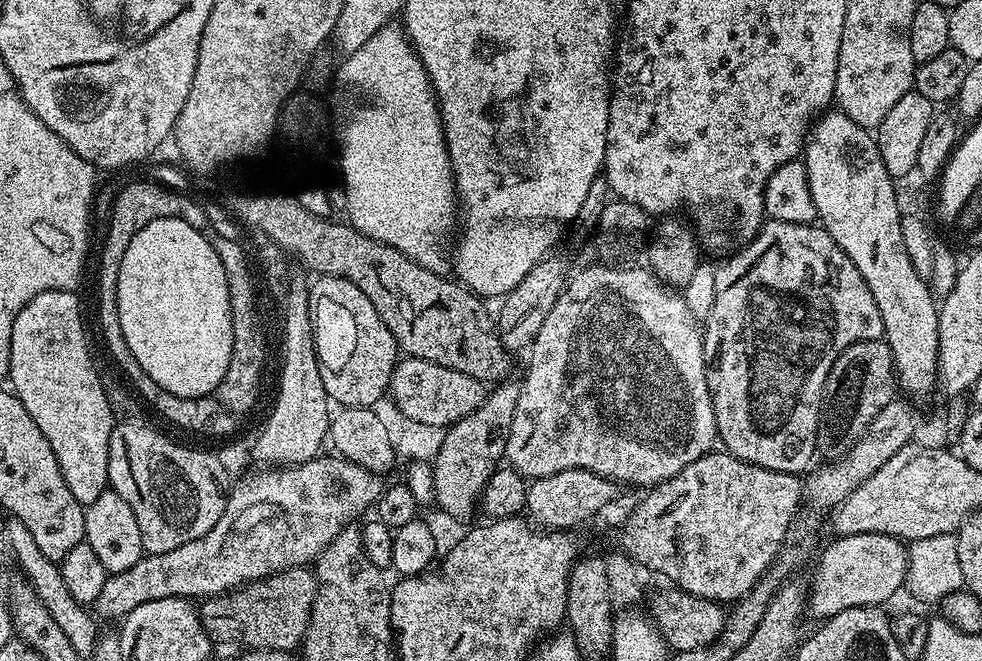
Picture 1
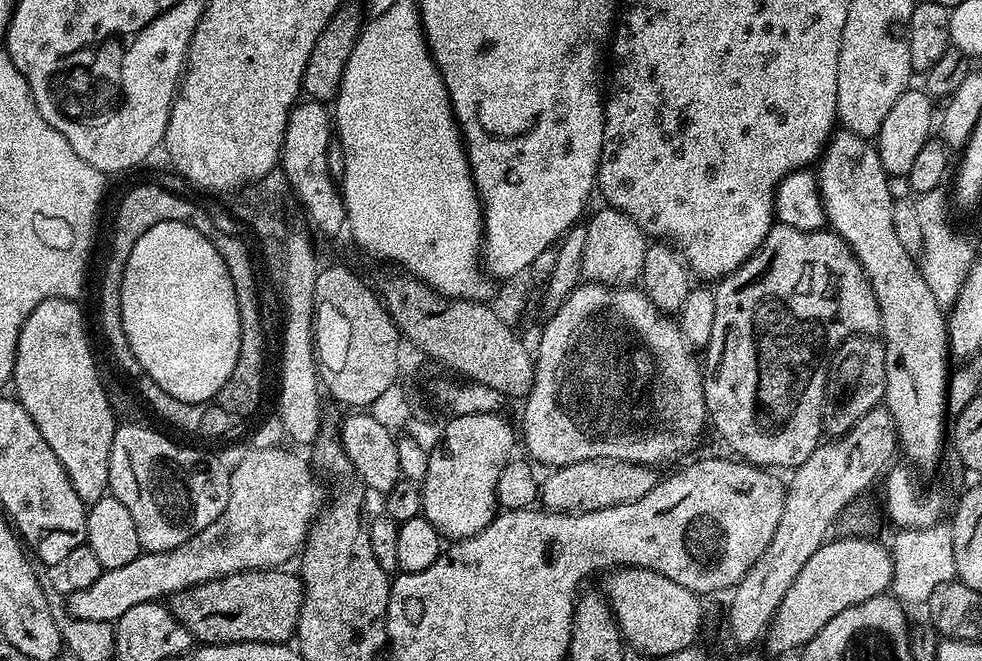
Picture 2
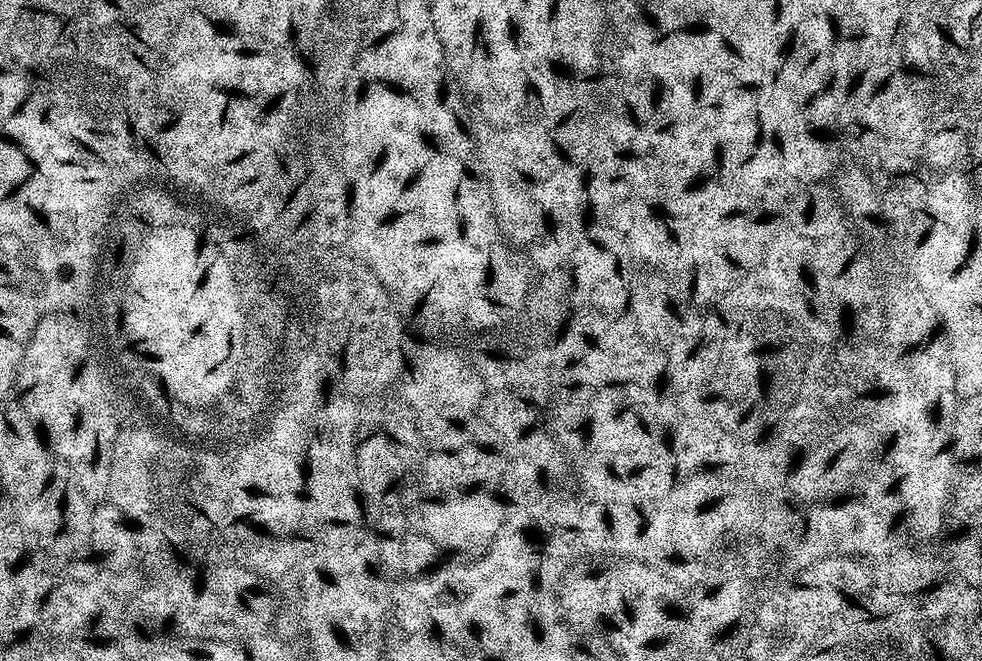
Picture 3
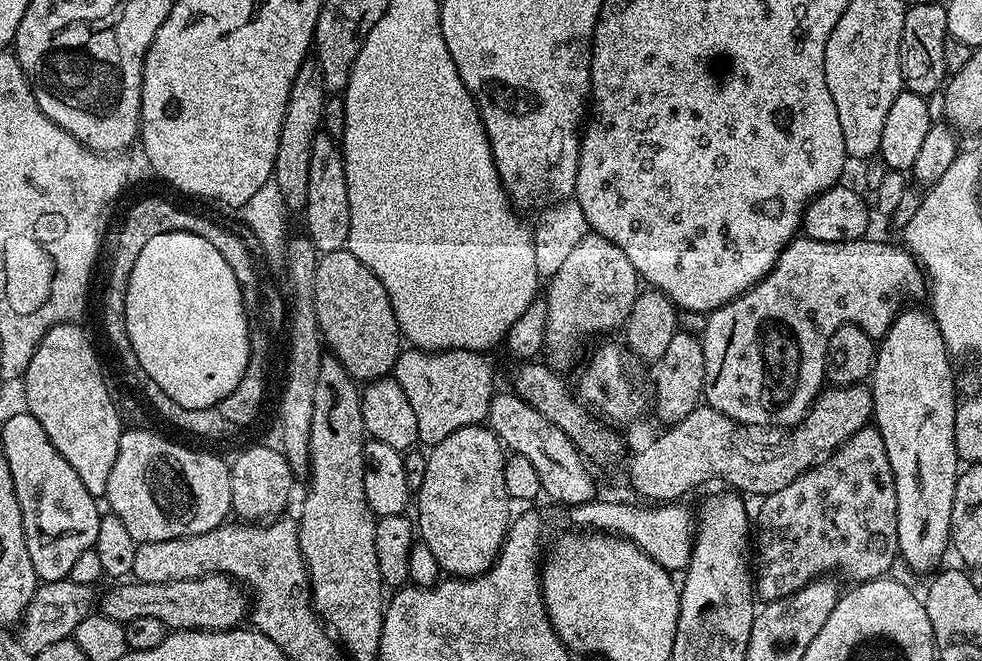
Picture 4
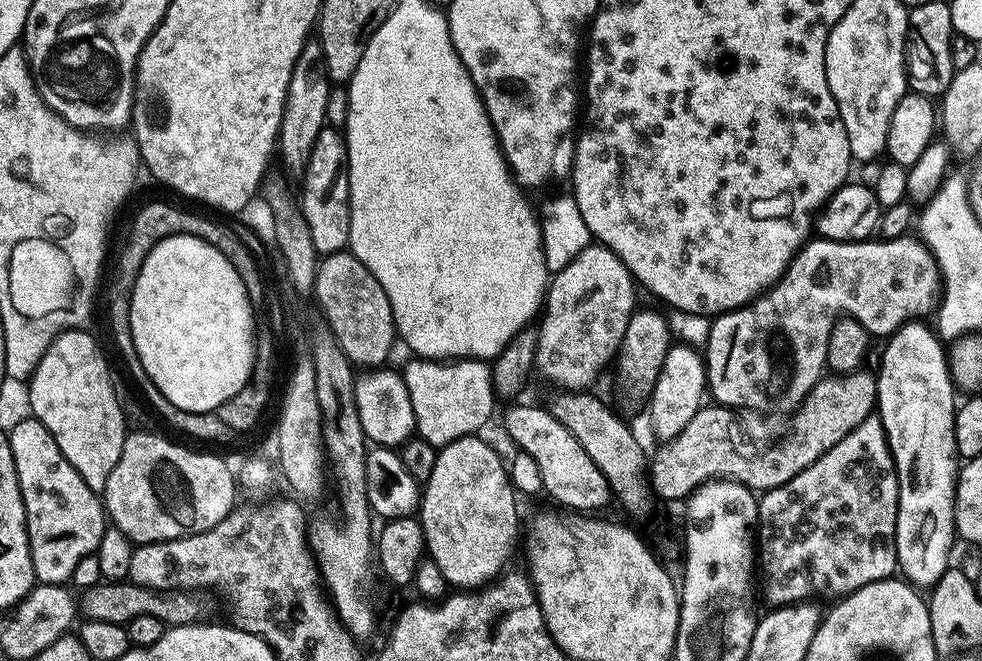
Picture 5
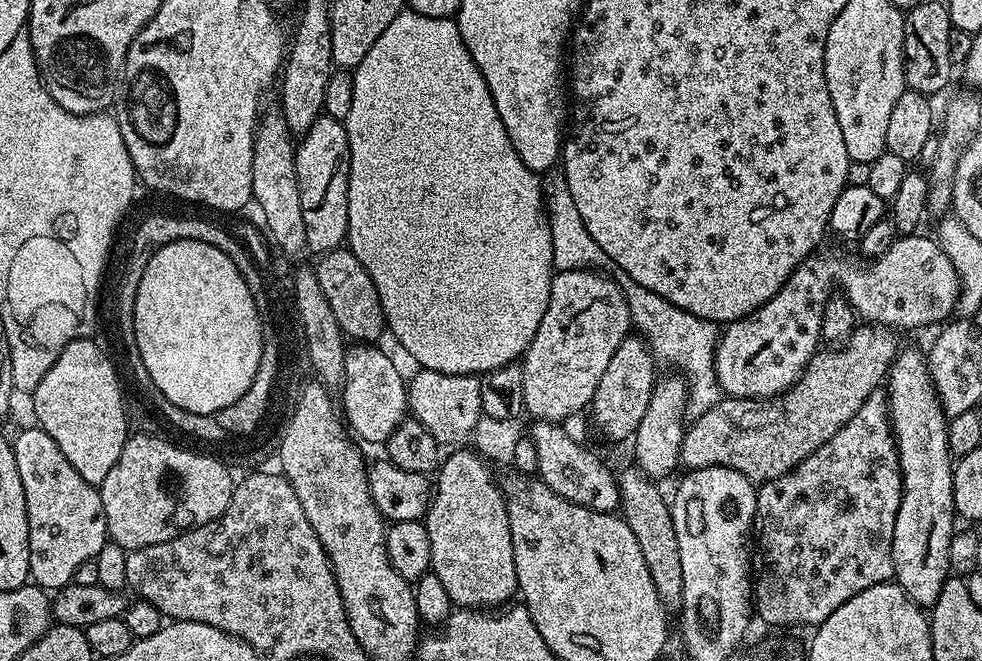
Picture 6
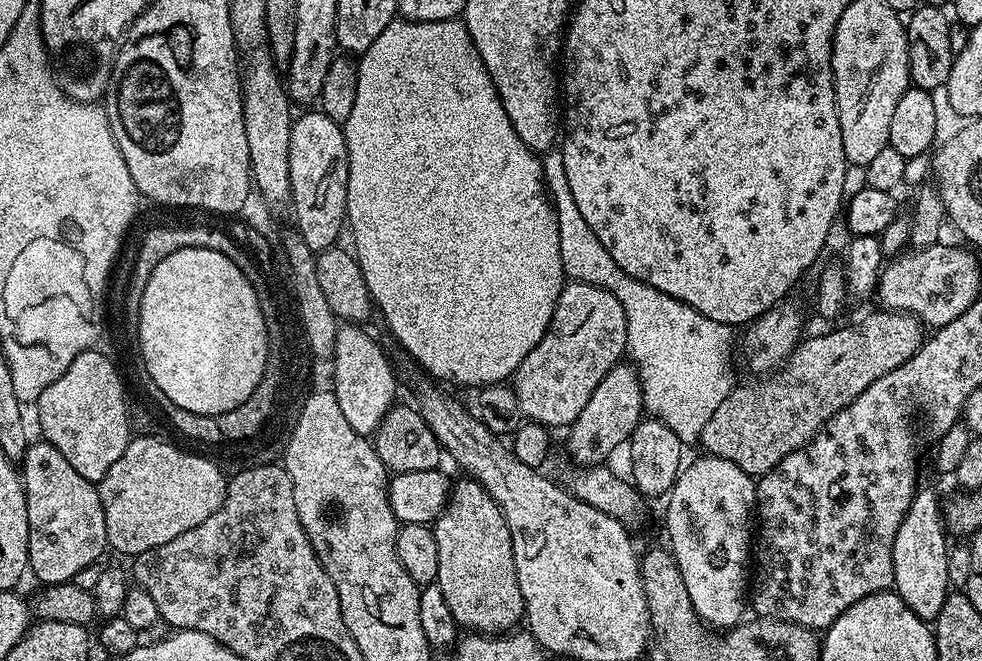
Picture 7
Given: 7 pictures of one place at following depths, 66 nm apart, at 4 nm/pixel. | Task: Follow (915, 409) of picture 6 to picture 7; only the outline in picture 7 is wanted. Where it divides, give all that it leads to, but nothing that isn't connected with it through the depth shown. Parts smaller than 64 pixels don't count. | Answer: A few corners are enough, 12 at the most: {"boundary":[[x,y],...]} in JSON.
{"boundary":[[921,487],[898,526],[895,592],[925,622],[950,591],[942,500]]}

